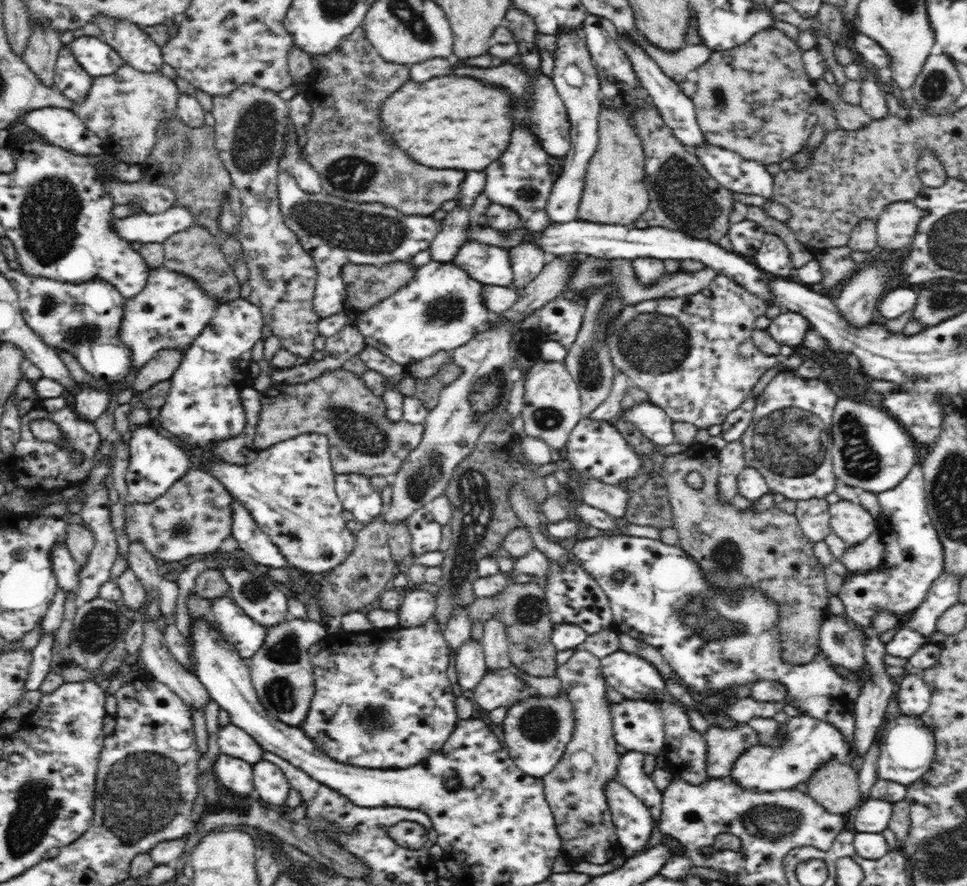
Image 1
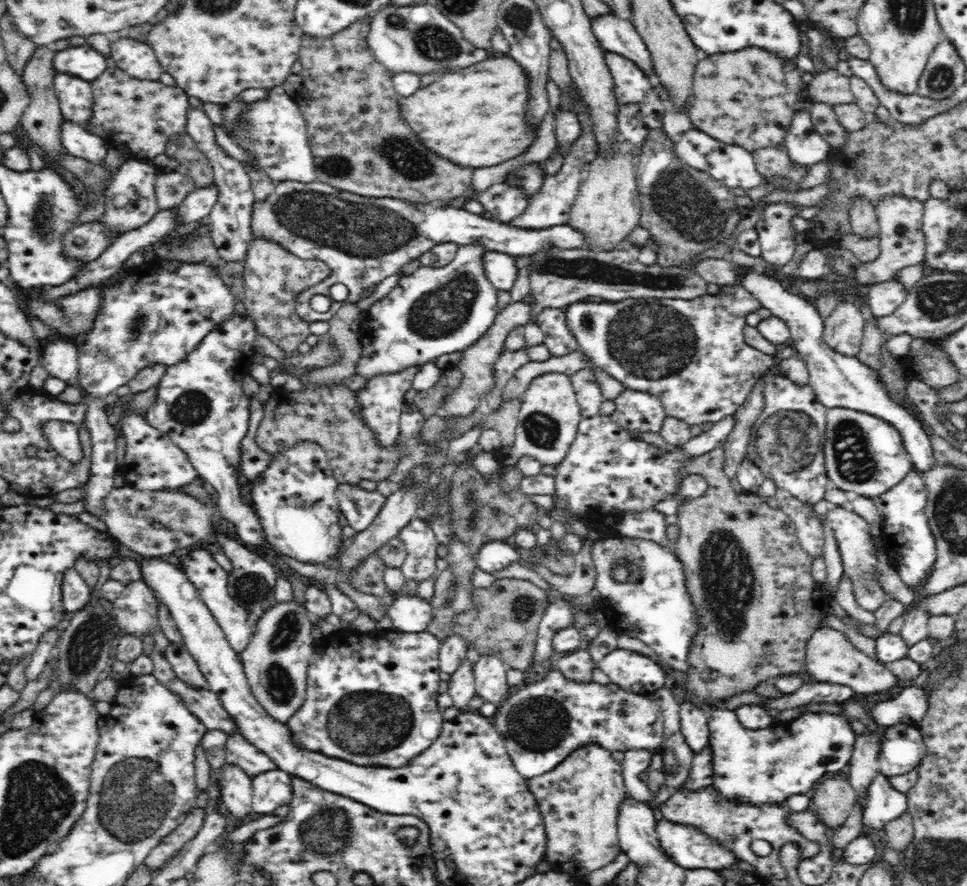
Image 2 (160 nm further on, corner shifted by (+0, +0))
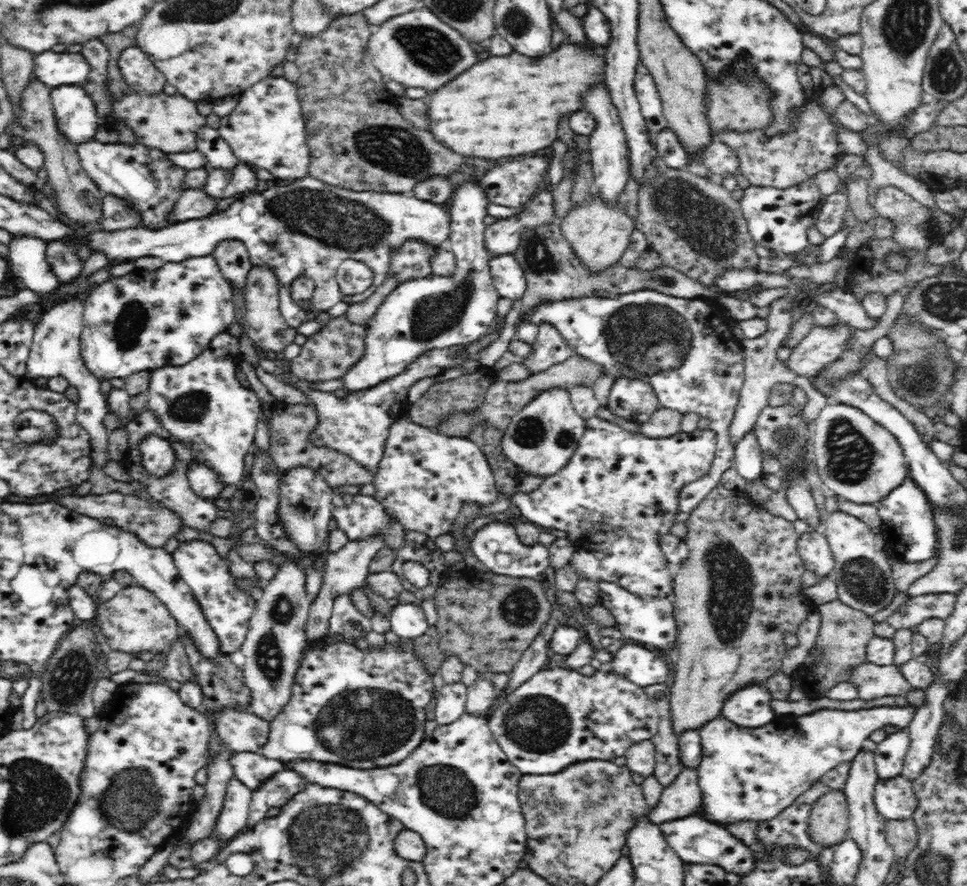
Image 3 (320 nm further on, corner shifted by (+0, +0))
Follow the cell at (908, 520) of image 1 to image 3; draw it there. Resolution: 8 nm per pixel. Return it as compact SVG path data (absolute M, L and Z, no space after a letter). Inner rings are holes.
M910 477L878 502L876 507L883 522L882 532L887 553L904 562L922 562L938 552L939 541L932 512L933 506L926 493Z

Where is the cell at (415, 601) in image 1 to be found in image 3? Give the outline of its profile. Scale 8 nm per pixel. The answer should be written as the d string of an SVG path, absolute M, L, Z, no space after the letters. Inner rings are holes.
M392 603L389 614L391 630L399 638L418 638L429 629L422 607L417 603Z

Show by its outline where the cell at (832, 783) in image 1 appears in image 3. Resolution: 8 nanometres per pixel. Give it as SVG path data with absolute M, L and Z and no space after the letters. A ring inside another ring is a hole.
M845 792L824 793L814 802L808 818L808 836L822 847L837 845L846 838L849 811Z

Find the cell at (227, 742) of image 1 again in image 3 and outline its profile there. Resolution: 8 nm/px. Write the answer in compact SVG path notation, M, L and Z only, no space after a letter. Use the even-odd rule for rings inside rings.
M254 752L234 753L229 759L235 773L250 791L258 791L274 774L285 770L282 763L268 759L262 754Z

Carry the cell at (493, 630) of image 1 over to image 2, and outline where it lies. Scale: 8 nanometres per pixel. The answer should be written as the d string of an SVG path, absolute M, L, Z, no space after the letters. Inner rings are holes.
M482 654L473 666L475 691L477 696L485 698L498 706L507 696L507 670L509 666L495 654Z

